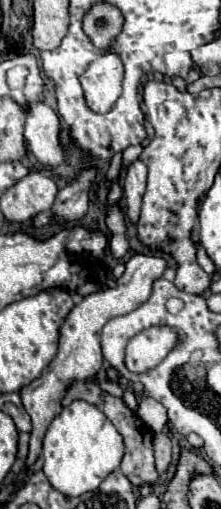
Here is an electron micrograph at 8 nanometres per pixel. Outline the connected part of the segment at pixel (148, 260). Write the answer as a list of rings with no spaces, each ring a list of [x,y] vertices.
[[[142,252],[142,254],[134,254],[128,262],[126,262],[126,270],[124,274],[116,280],[114,288],[98,288],[98,292],[84,296],[66,316],[64,324],[60,326],[60,344],[58,344],[58,354],[56,358],[48,364],[46,372],[42,372],[42,376],[38,380],[34,380],[32,384],[28,384],[26,388],[20,390],[22,396],[22,404],[26,408],[26,412],[32,418],[32,432],[30,432],[30,454],[26,464],[30,466],[42,452],[42,438],[50,426],[50,422],[54,420],[54,416],[60,414],[62,410],[62,398],[66,396],[68,386],[74,380],[92,380],[94,376],[98,376],[98,372],[102,370],[102,348],[100,348],[100,334],[104,324],[110,318],[116,316],[124,316],[128,312],[132,312],[134,308],[142,306],[150,292],[152,292],[152,282],[156,278],[160,278],[166,270],[166,258],[162,254],[150,254],[150,252]]]

